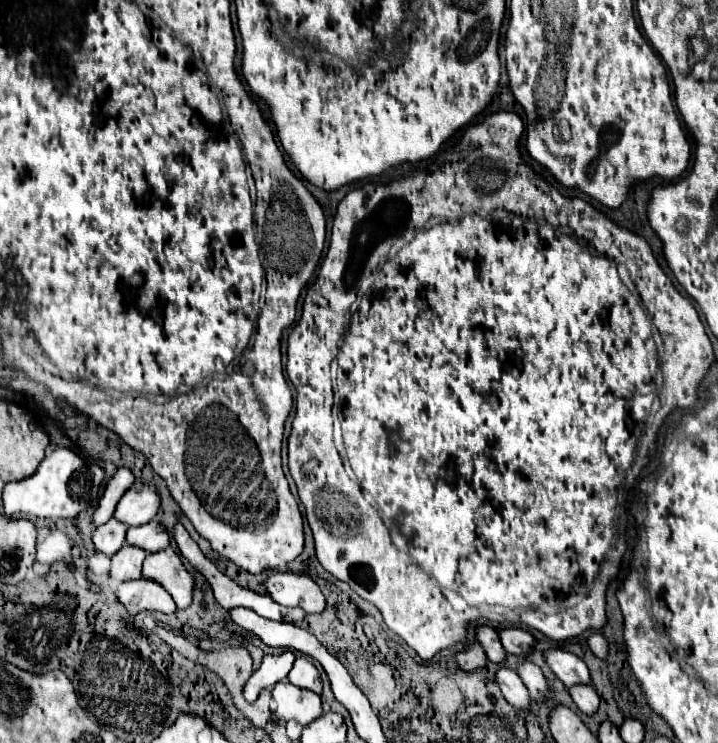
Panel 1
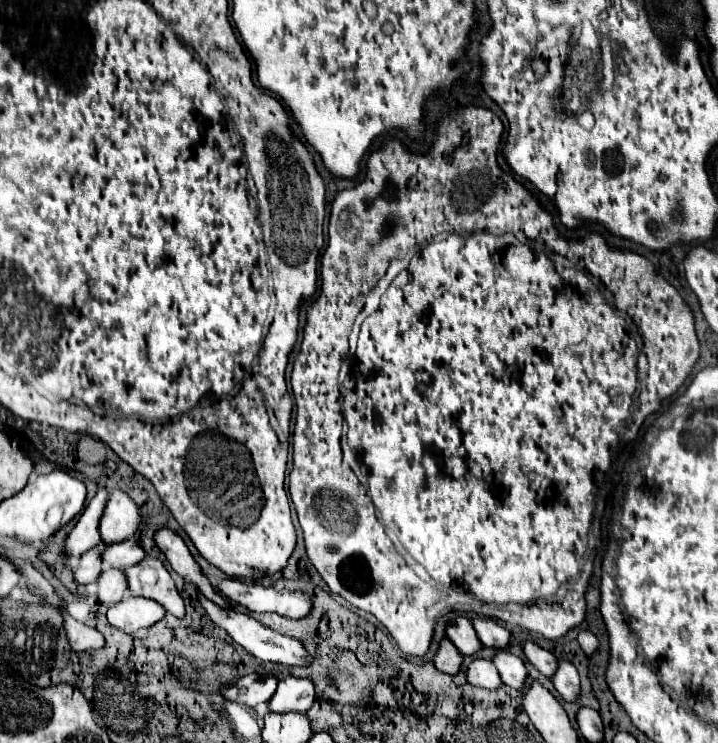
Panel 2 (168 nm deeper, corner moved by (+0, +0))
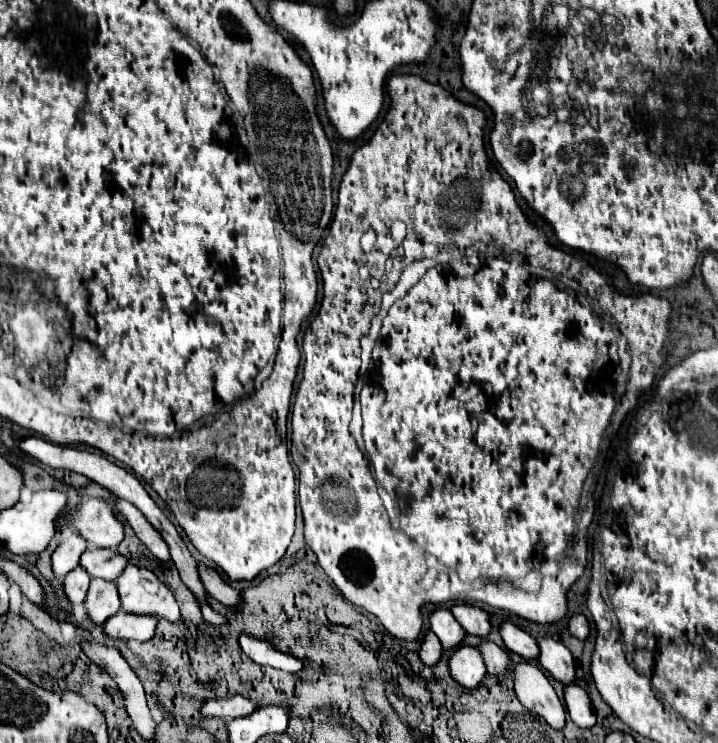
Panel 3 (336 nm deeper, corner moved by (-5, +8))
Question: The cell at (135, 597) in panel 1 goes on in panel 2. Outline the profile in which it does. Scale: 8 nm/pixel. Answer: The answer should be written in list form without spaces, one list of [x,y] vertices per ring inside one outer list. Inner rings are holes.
[[[130,595],[110,605],[106,615],[110,625],[126,633],[134,633],[142,627],[152,627],[156,621],[160,621],[166,615],[166,609],[160,603],[154,603],[154,599]]]

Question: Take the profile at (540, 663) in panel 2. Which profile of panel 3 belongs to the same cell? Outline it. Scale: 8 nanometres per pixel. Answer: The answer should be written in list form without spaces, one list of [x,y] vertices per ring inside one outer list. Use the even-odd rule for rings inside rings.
[[[505,621],[505,623],[499,625],[499,635],[501,635],[505,647],[507,647],[511,653],[521,655],[523,659],[537,659],[537,655],[539,655],[537,649],[539,649],[539,647],[537,647],[535,639],[533,639],[529,633],[525,633],[525,631],[521,631],[519,627],[515,627],[513,623]]]

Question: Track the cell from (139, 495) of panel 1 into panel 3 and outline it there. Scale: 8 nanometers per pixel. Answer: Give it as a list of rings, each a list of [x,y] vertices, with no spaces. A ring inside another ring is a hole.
[[[83,499],[71,515],[71,527],[87,541],[87,547],[115,549],[123,539],[123,523],[101,499]]]

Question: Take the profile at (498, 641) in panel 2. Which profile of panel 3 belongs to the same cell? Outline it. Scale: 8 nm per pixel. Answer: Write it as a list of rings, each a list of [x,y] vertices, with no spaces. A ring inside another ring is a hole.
[[[459,603],[459,605],[453,605],[449,611],[457,619],[457,623],[465,629],[467,635],[485,637],[489,633],[489,629],[491,629],[489,615],[479,607],[473,607],[473,605],[467,605],[467,603]]]

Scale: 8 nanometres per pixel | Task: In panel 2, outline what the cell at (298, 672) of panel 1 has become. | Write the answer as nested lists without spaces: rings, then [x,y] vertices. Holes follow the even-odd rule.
[[[286,677],[278,683],[274,697],[270,699],[270,711],[308,711],[314,703],[314,683],[304,677]]]

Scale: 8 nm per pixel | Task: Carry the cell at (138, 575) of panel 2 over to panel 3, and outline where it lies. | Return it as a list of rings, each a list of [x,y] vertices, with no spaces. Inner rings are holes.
[[[127,565],[117,579],[117,591],[125,613],[153,615],[171,623],[181,615],[173,593],[147,569]]]

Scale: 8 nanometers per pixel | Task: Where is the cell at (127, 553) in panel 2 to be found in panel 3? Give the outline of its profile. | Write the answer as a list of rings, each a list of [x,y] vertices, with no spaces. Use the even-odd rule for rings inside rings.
[[[87,549],[81,555],[79,565],[89,573],[89,577],[99,577],[105,581],[115,581],[121,571],[127,565],[127,559],[123,555],[117,555],[115,551],[97,551],[97,549]]]

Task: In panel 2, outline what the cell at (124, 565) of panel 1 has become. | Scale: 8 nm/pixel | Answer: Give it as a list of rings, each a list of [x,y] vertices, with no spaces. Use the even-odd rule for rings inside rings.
[[[104,569],[102,575],[98,577],[100,589],[98,589],[98,599],[100,603],[118,603],[118,599],[124,599],[130,595],[130,589],[126,585],[126,575],[120,569]]]

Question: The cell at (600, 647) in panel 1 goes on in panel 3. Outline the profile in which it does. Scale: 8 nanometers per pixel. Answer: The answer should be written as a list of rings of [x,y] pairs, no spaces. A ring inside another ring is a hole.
[[[573,613],[571,619],[569,619],[569,623],[567,623],[567,629],[569,629],[569,633],[571,633],[573,637],[585,641],[587,635],[589,635],[589,621],[587,621],[587,617],[581,615],[581,613]]]

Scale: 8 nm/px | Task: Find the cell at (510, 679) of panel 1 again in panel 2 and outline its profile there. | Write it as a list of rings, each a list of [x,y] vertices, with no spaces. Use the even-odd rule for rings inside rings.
[[[474,659],[466,673],[468,673],[468,683],[472,685],[480,685],[486,689],[500,689],[504,685],[496,665],[486,659]]]

